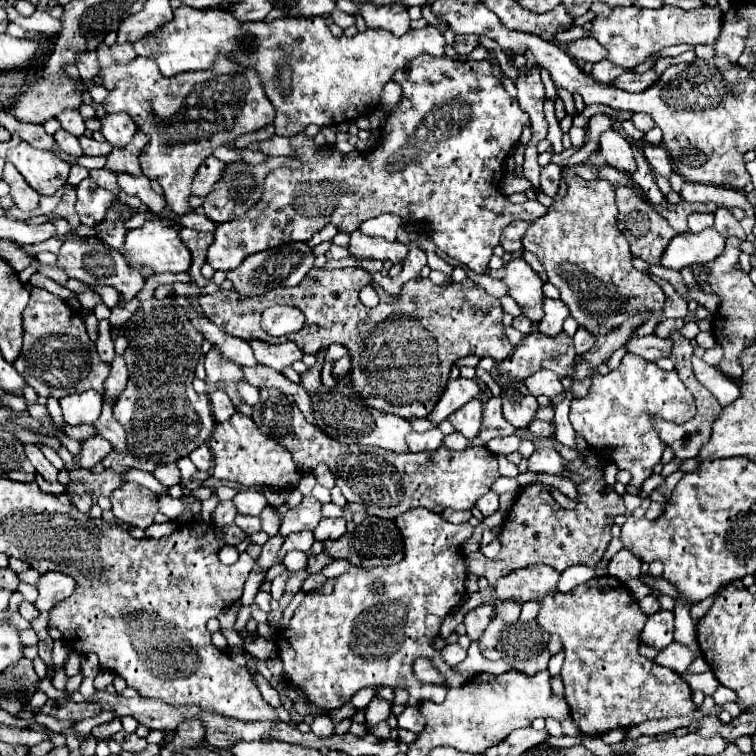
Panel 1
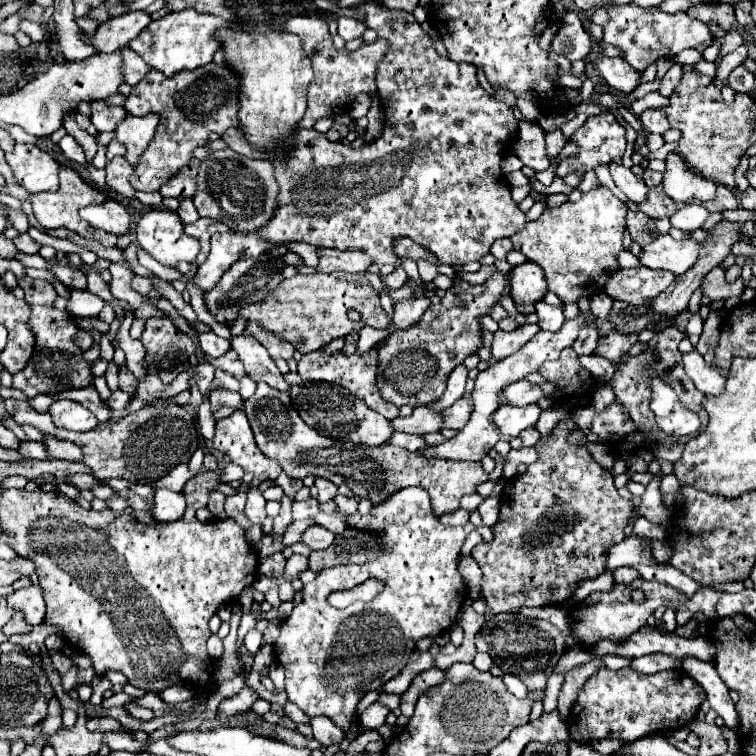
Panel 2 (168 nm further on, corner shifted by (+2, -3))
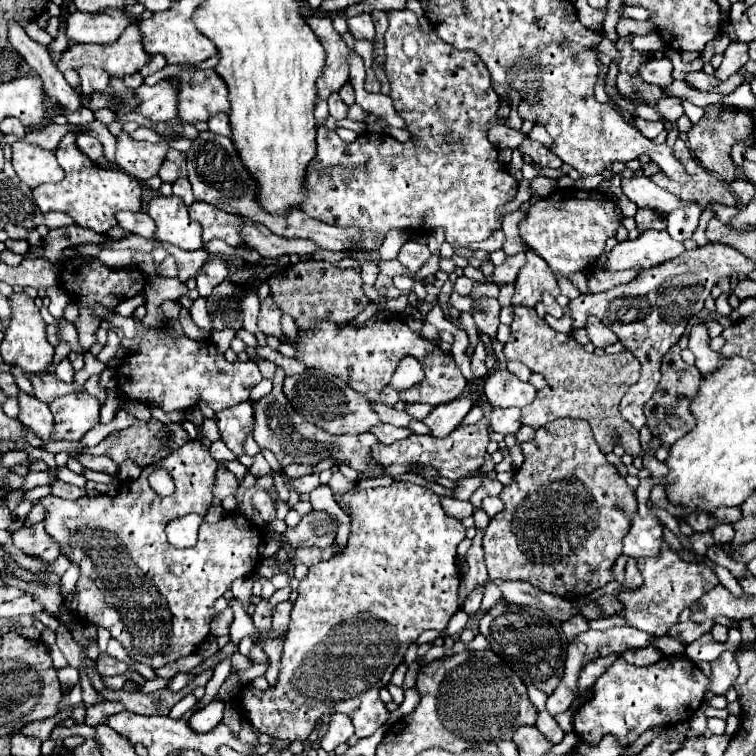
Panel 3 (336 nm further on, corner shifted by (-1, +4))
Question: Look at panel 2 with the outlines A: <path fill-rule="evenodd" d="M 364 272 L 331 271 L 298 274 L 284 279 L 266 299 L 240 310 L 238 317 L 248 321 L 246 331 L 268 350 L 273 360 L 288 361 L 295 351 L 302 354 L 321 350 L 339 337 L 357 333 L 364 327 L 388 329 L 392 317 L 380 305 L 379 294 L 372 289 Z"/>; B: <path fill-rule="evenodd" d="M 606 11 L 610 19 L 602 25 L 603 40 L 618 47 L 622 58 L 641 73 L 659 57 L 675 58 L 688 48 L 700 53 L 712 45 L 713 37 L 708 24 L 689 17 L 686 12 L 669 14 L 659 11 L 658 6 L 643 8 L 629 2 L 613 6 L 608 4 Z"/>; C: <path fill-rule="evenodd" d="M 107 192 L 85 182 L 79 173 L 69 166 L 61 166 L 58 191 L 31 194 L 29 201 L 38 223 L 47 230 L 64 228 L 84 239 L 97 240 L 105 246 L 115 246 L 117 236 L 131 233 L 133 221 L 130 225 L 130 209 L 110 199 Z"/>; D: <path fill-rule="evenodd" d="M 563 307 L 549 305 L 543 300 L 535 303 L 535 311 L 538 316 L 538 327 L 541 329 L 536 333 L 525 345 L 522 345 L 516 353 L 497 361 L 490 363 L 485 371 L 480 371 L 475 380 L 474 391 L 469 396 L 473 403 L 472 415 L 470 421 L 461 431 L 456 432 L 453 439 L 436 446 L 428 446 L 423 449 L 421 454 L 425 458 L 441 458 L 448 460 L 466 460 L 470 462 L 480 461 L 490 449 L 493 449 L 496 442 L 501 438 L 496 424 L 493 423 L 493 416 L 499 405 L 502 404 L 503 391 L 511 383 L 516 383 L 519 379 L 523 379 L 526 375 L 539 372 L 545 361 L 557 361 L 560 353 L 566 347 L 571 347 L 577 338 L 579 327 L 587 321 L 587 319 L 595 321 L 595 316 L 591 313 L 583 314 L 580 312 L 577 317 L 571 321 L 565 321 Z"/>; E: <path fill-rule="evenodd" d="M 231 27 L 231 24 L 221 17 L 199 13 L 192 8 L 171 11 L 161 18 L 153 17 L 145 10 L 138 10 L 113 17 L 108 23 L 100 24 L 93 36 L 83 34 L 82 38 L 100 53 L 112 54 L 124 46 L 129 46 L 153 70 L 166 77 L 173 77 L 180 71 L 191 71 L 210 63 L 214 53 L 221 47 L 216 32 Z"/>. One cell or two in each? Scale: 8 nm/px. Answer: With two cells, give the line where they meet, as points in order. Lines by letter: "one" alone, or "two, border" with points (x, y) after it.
A: two, border (248, 321), (255, 320), (261, 328), (286, 340), (295, 350)
B: one
C: two, border (108, 199), (87, 204), (81, 207), (78, 213), (95, 228), (117, 235)
D: two, border (565, 321), (556, 332), (541, 330)
E: two, border (154, 17), (141, 31), (129, 45)

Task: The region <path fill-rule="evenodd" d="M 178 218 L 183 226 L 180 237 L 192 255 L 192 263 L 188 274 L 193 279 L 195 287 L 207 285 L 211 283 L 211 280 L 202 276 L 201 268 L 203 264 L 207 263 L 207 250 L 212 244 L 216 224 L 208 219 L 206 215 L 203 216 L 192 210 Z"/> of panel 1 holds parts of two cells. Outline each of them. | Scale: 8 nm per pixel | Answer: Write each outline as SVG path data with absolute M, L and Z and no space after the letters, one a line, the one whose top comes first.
M188 211L187 214L179 216L179 222L185 228L190 228L198 232L210 232L214 233L216 230L215 222L208 219L206 215L198 214L194 211Z
M182 227L180 237L192 255L192 263L188 274L193 279L193 285L195 287L201 287L211 283L210 279L202 276L201 268L203 264L207 263L207 250L210 244L212 244L213 233L198 232L190 228Z

